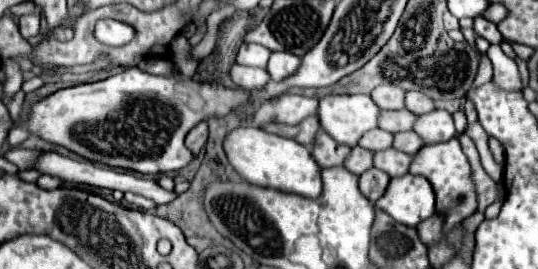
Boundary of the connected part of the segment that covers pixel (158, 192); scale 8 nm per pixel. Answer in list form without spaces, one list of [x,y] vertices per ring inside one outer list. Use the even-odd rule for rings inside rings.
[[[55,151],[42,152],[42,154],[36,158],[36,162],[34,162],[32,168],[38,170],[40,174],[50,174],[50,176],[56,176],[56,178],[60,178],[60,180],[64,180],[64,182],[72,182],[72,184],[86,184],[86,186],[96,186],[96,188],[110,188],[110,190],[122,190],[122,192],[142,194],[142,196],[154,200],[156,204],[168,204],[168,202],[172,202],[172,200],[176,198],[174,192],[164,190],[164,188],[158,186],[158,182],[154,182],[154,180],[136,178],[133,173],[116,171],[115,168],[98,162],[60,156],[60,154]]]

